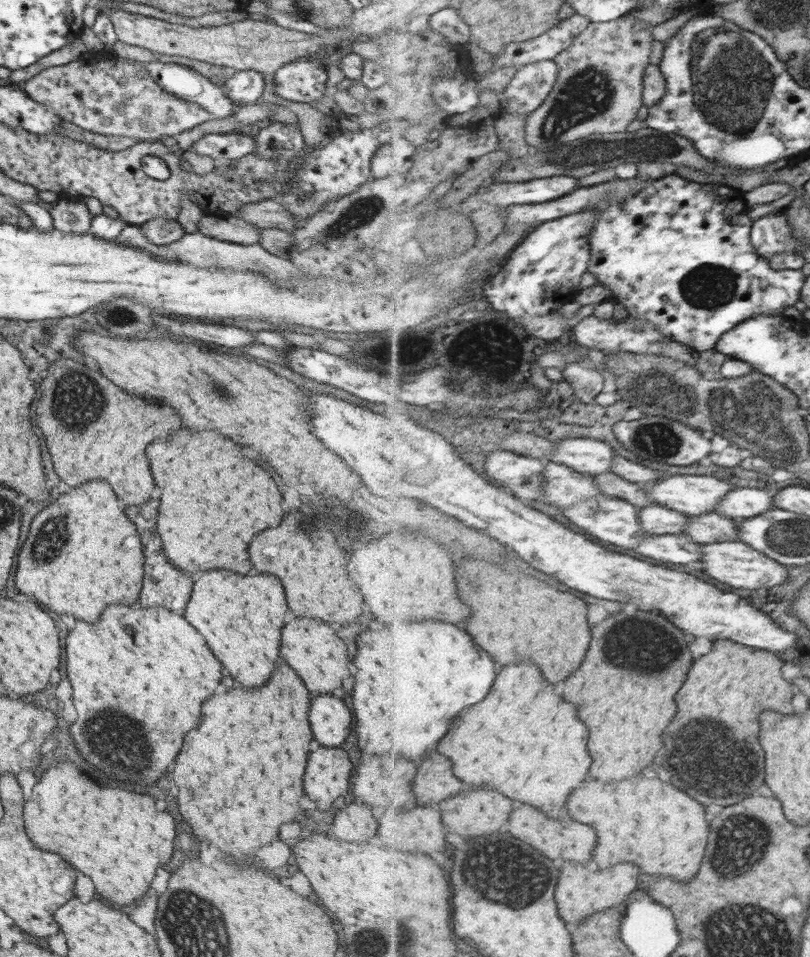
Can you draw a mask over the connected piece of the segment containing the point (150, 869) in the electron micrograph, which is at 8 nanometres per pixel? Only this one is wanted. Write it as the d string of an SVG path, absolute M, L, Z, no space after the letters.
M59 762L33 786L31 798L23 806L23 824L29 840L41 850L49 850L79 868L91 878L97 894L113 904L133 904L139 900L159 866L173 852L173 824L159 824L149 796L83 782L83 774L73 762Z

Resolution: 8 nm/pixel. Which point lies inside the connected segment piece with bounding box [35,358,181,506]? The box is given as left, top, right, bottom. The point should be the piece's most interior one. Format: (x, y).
(94, 431)

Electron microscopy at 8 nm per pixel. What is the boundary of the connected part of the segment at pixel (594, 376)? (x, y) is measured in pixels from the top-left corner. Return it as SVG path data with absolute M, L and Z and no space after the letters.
M567 360L561 375L561 379L573 389L572 398L582 403L593 402L593 398L605 388L605 376L601 376L599 370L577 361Z

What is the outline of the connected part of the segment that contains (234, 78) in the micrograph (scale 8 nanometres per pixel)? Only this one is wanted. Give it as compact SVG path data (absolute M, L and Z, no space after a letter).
M254 70L230 72L223 93L231 100L253 104L261 99L264 84L263 77Z

